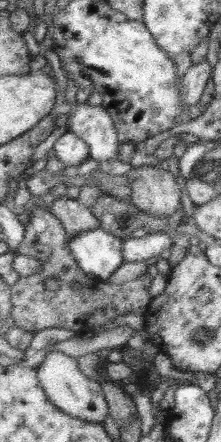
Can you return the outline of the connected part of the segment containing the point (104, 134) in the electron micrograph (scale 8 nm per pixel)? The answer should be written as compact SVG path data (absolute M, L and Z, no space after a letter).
M77 103L68 113L68 128L89 147L89 156L101 162L117 160L121 143L110 114L101 105Z

